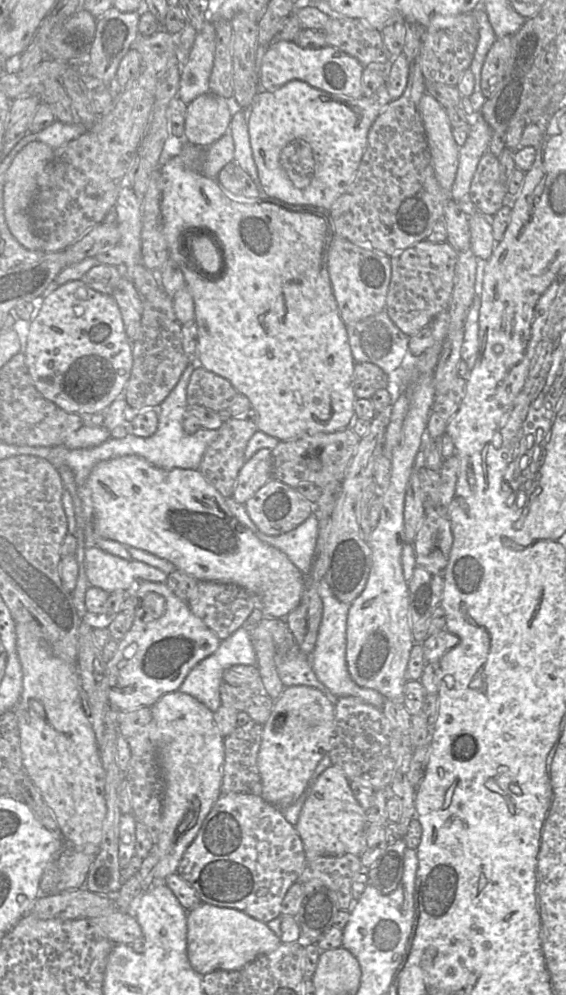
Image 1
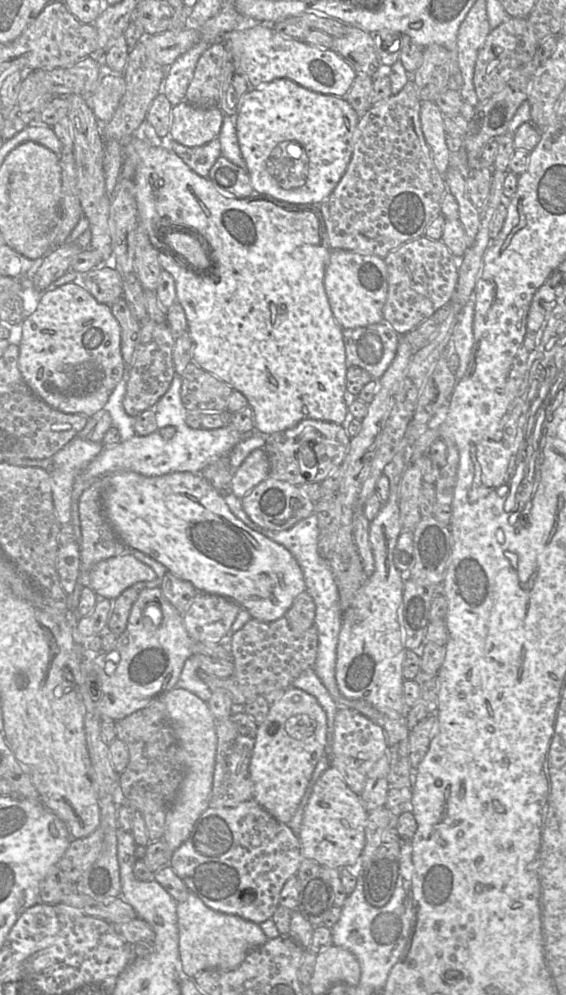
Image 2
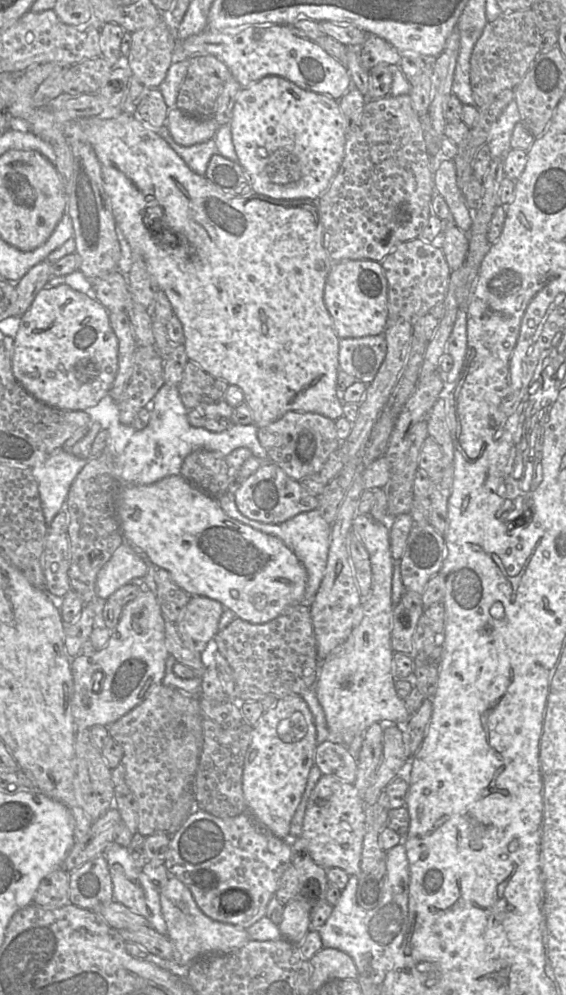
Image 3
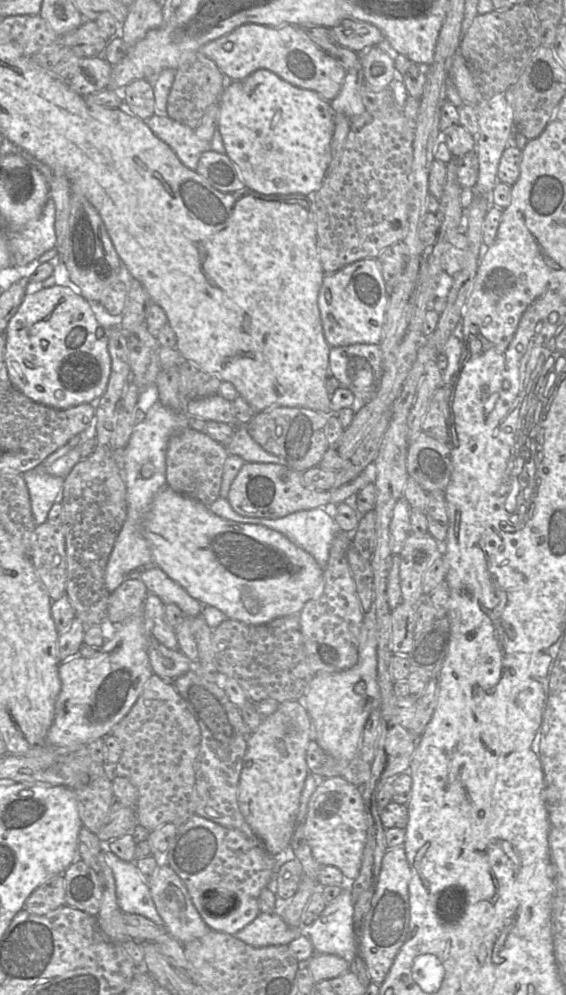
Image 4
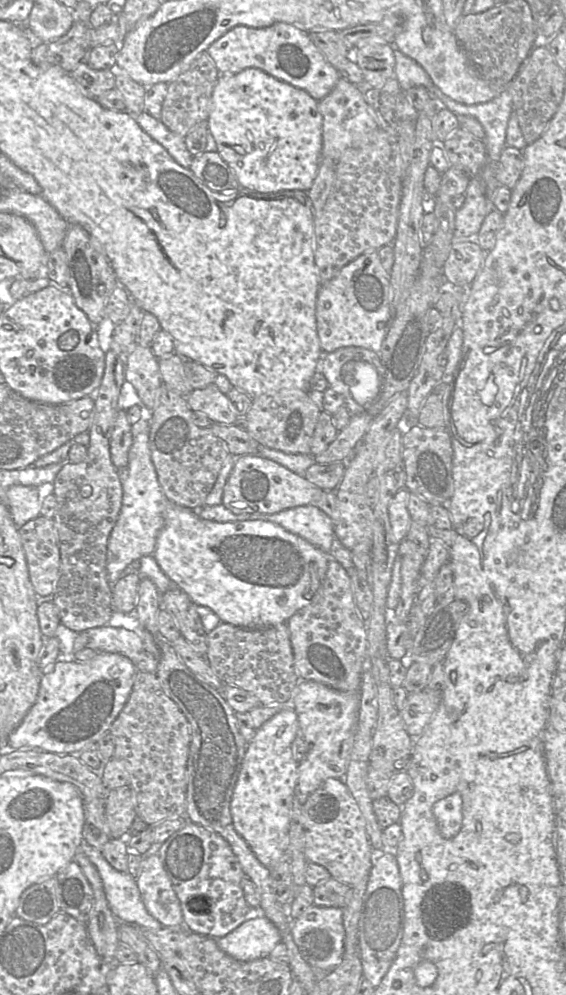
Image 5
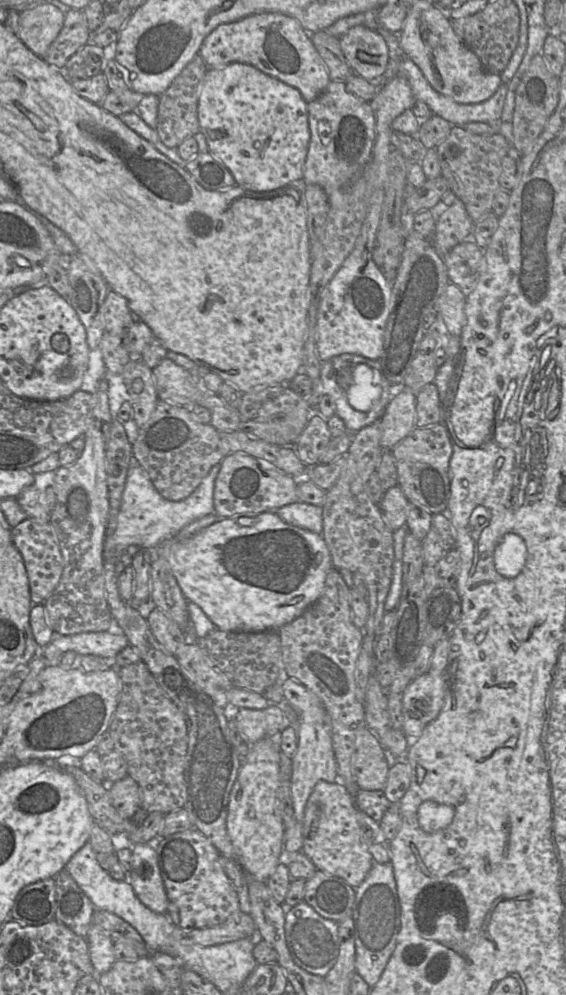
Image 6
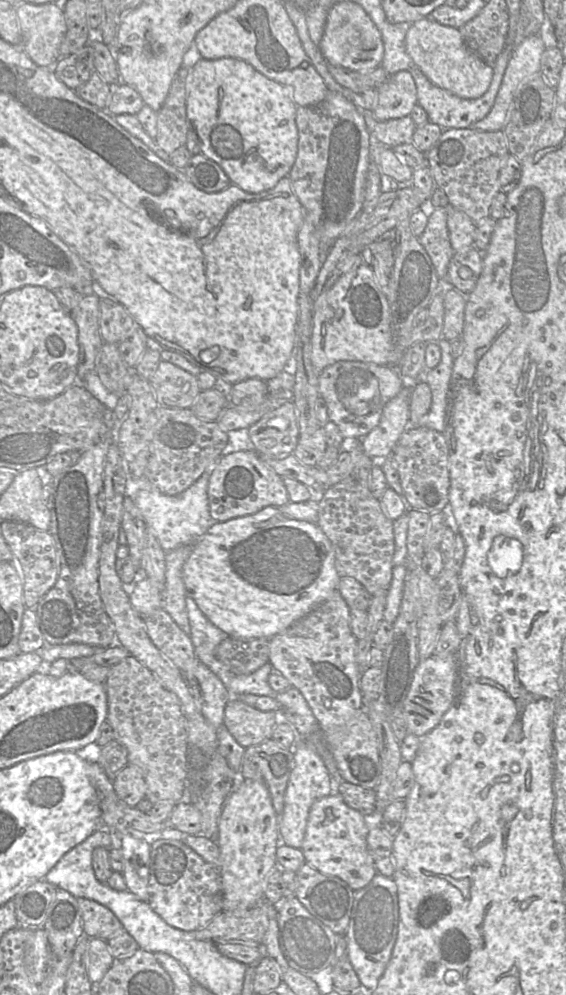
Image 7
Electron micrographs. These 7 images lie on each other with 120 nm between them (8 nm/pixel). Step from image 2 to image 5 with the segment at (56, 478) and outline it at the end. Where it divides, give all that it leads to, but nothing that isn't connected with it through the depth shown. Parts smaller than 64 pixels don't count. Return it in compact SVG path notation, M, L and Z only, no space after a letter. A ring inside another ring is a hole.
M12 486L7 490L7 499L9 512L18 528L41 515L43 500L40 500L37 486Z

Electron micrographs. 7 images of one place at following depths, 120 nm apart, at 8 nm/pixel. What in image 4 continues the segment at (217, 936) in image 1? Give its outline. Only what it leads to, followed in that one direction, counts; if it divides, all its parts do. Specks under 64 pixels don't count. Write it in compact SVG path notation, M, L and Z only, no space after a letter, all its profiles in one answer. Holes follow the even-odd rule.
M161 861L148 881L156 910L163 920L163 926L171 937L185 944L201 938L211 931L195 908L185 884L168 865Z

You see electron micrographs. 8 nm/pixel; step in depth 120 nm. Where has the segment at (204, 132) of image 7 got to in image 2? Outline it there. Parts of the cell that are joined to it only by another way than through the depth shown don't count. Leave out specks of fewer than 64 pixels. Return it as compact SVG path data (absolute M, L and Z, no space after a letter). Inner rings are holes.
M287 78L273 80L264 85L251 87L241 99L241 106L235 117L235 126L242 157L246 163L246 171L251 180L254 193L269 195L290 205L317 205L325 201L337 187L344 176L354 150L354 133L359 116L342 97L327 95L308 90Z

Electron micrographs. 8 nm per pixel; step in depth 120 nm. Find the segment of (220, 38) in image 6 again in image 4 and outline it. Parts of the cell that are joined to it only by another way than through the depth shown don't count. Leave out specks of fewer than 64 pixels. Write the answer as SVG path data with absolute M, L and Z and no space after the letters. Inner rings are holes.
M244 24L208 42L199 51L216 63L227 81L242 80L259 69L266 69L293 86L318 93L326 101L338 95L347 73L332 56L315 45L302 29L294 26Z

